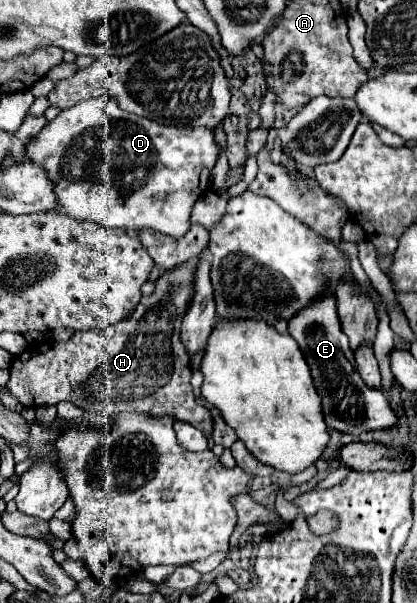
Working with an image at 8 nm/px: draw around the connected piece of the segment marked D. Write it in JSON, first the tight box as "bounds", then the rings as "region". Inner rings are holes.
{"bounds":[25,97,223,237],"region":[[[95,97],[63,109],[25,145],[27,159],[43,167],[49,181],[53,181],[57,197],[55,213],[63,213],[79,221],[95,221],[107,229],[127,227],[129,231],[137,231],[141,227],[149,227],[171,237],[187,233],[191,207],[205,191],[201,185],[209,185],[211,169],[215,167],[221,151],[223,149],[215,141],[213,129],[183,129],[161,125],[135,113],[129,115],[119,109],[113,97]]]}

